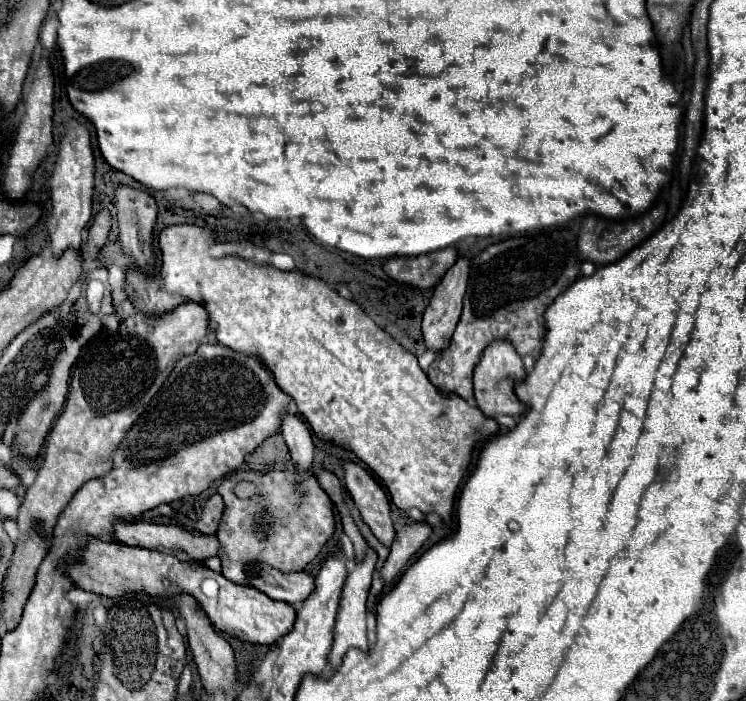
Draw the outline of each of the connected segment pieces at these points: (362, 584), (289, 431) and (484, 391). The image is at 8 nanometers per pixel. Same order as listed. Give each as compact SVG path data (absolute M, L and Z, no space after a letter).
M368 550L366 558L346 578L346 584L344 584L344 590L342 590L342 600L340 600L340 610L338 610L338 618L336 618L336 628L334 628L334 644L332 644L332 652L330 652L332 670L336 670L340 666L342 656L346 654L348 648L368 650L368 640L366 640L366 598L368 598L368 590L370 590L374 564L376 564L376 552Z
M292 414L282 416L282 436L288 444L294 468L298 474L310 474L312 472L312 462L314 462L314 444L312 444L312 434L308 426Z
M494 340L488 348L484 348L482 358L474 368L474 396L476 396L478 408L490 418L494 418L496 414L520 416L526 410L526 406L514 394L514 382L524 376L526 376L526 370L522 366L522 358L518 352L514 352L514 346L510 344L510 340Z

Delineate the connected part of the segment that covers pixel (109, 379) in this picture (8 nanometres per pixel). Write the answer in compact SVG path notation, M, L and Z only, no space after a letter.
M184 302L176 310L164 314L164 316L150 316L150 314L136 312L132 316L128 316L126 320L122 320L116 330L100 332L84 348L82 356L76 362L74 378L70 380L70 394L66 398L66 406L48 436L44 462L38 470L34 484L26 490L26 498L20 506L20 514L16 520L18 530L20 530L20 538L18 538L14 554L12 554L12 564L10 564L6 578L4 578L4 600L2 600L6 606L6 612L2 612L2 618L6 620L8 630L14 630L20 622L24 604L26 604L26 600L34 588L34 582L36 582L38 566L44 560L44 556L48 554L50 540L52 540L52 528L56 524L58 514L66 508L66 504L70 502L70 498L76 494L76 490L82 484L86 484L92 478L100 478L100 476L108 474L108 470L112 468L112 452L118 448L124 434L132 428L136 418L150 404L154 394L160 390L164 380L170 376L176 362L182 356L196 352L198 342L204 338L206 332L208 332L208 312L204 310L204 306L200 306L196 302Z

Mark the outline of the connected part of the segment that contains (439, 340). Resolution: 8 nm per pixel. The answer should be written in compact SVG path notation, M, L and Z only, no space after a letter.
M460 256L460 260L436 284L432 300L424 310L424 320L422 320L424 344L428 348L434 348L436 352L448 348L452 332L460 320L468 272L470 272L470 258Z

